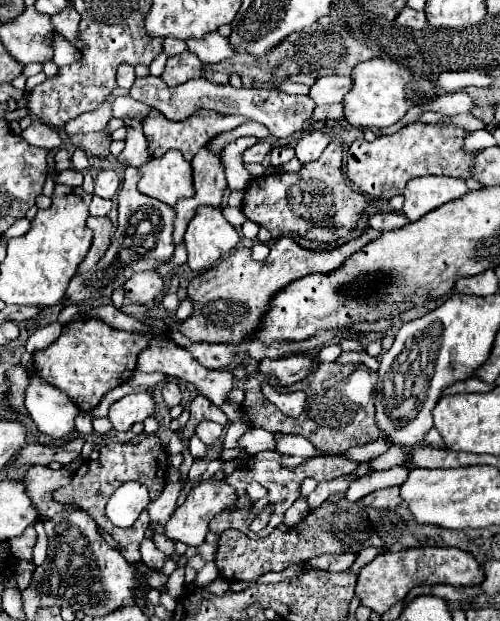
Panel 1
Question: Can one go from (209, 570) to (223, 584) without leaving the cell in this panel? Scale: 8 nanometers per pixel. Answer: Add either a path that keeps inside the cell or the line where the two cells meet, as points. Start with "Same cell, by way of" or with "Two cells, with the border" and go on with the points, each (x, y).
Two cells, with the border (203, 588), (210, 585), (219, 576)

